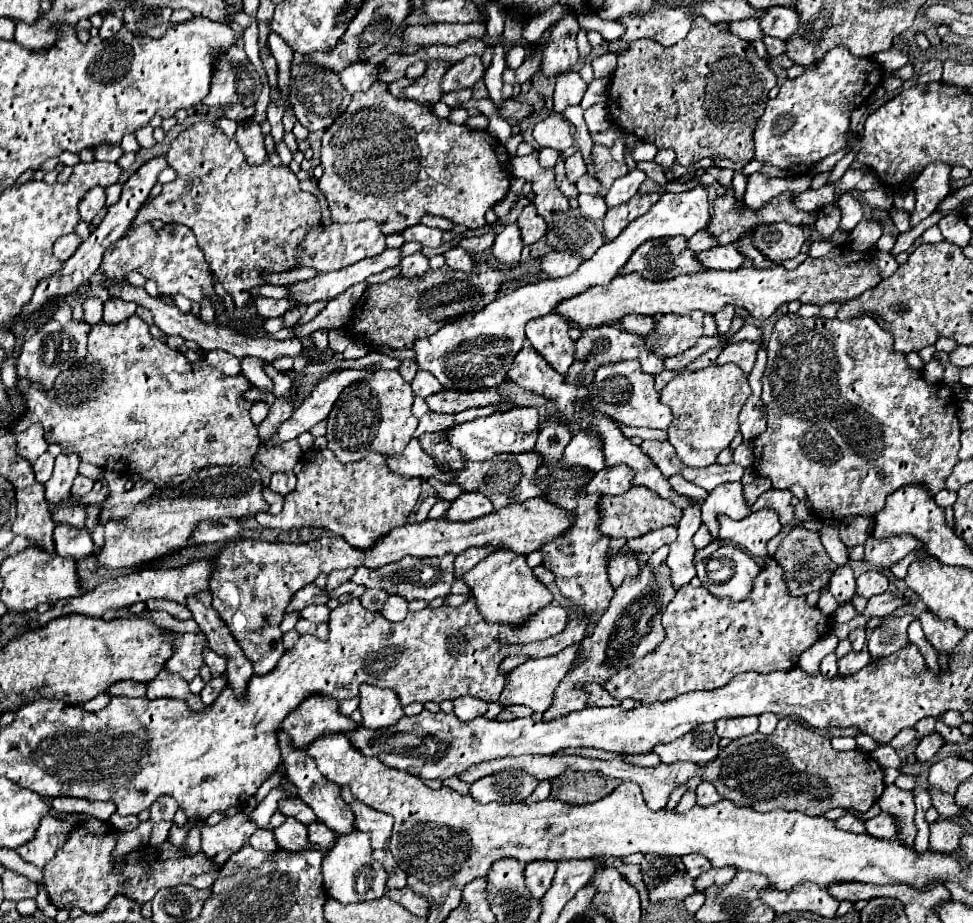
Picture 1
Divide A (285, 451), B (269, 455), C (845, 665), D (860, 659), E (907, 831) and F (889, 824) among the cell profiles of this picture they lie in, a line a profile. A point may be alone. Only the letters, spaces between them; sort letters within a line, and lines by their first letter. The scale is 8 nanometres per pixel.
A B
C D
E
F

